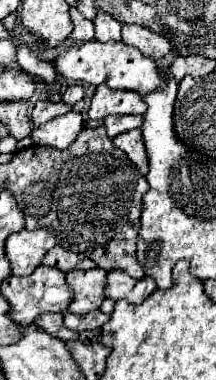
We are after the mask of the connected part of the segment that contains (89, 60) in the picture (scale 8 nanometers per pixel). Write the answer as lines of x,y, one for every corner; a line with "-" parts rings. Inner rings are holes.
91,41
91,43
73,45
63,55
59,55
55,67
65,79
87,81
91,85
103,83
111,89
129,89
141,95
147,95
149,91
155,91
157,87
165,87
165,79
161,79
161,73
157,71
157,63
151,57
145,57
141,51
125,45
123,41
119,43

